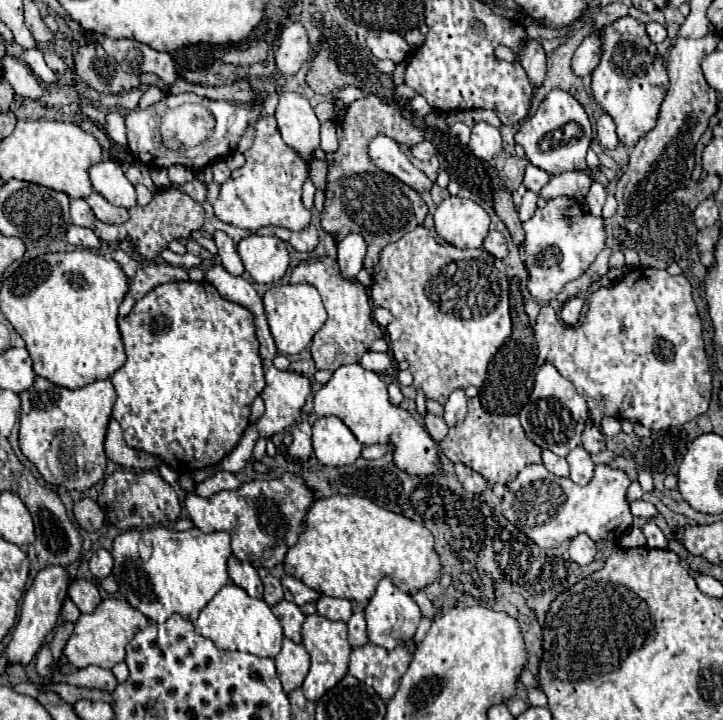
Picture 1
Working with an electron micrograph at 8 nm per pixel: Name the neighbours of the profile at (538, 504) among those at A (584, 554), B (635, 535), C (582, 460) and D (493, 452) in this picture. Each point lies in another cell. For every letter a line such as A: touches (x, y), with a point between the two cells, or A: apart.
A: touches (586, 535)
B: touches (623, 533)
C: touches (584, 484)
D: touches (522, 469)

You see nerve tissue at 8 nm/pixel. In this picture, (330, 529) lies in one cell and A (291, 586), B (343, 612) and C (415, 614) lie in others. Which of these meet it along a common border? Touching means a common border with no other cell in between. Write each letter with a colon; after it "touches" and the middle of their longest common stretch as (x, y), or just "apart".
A: touches (305, 583)
B: touches (338, 597)
C: touches (392, 583)

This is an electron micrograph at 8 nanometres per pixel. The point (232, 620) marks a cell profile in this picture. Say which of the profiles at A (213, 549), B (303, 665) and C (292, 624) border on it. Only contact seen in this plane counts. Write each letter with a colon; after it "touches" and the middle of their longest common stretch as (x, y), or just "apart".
A: touches (209, 601)
B: touches (280, 648)
C: touches (278, 621)

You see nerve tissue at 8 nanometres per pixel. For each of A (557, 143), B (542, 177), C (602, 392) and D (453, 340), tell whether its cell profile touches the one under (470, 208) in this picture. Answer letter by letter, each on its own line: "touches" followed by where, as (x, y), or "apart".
A: apart
B: apart
C: apart
D: touches (464, 248)

